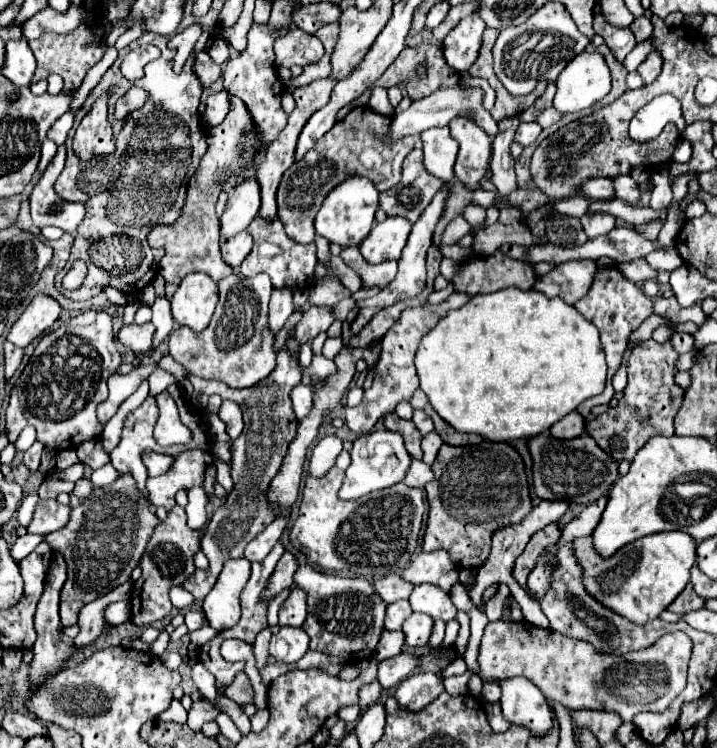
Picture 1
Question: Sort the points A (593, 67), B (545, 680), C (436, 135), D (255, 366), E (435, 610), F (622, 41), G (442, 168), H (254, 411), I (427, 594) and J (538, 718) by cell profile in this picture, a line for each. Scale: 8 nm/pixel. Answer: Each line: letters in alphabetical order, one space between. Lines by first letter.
A
B
C G
D
E I
F
H
J

